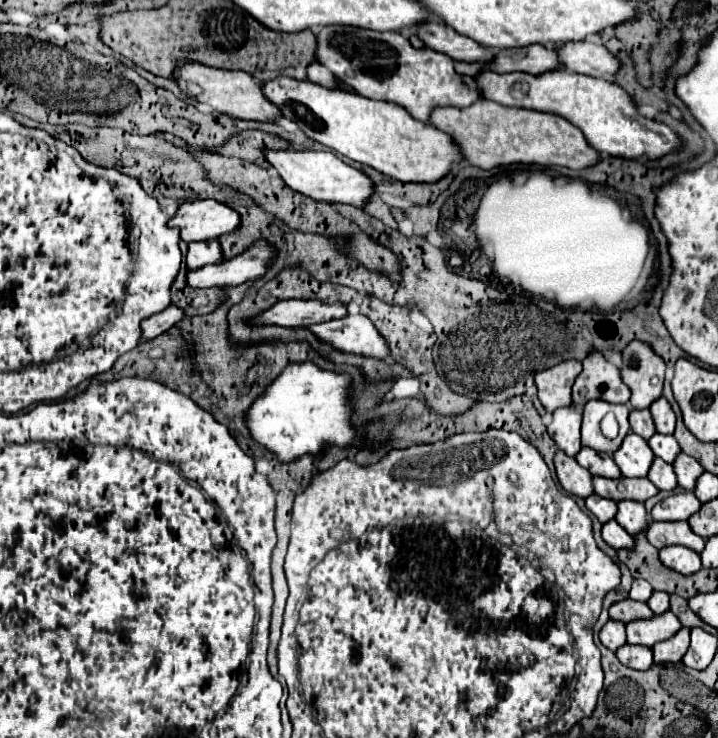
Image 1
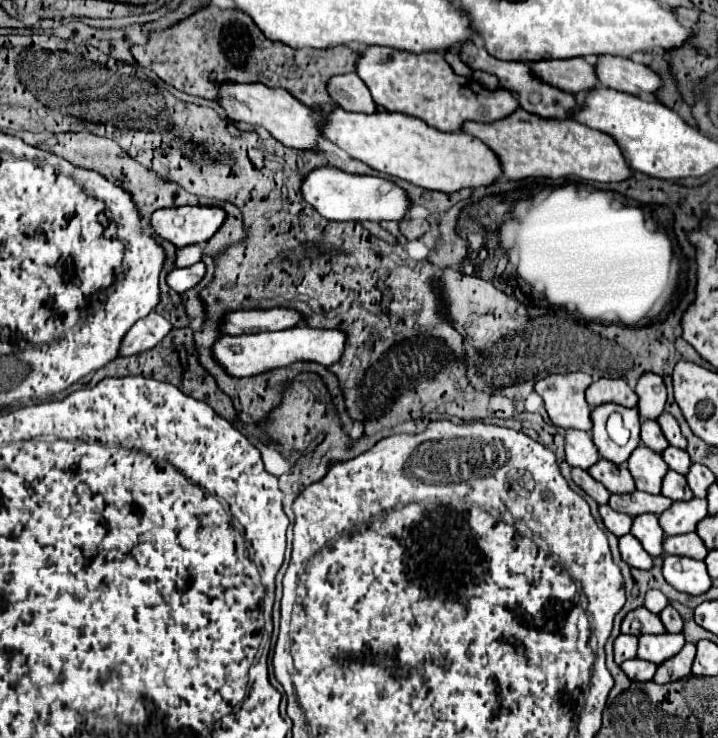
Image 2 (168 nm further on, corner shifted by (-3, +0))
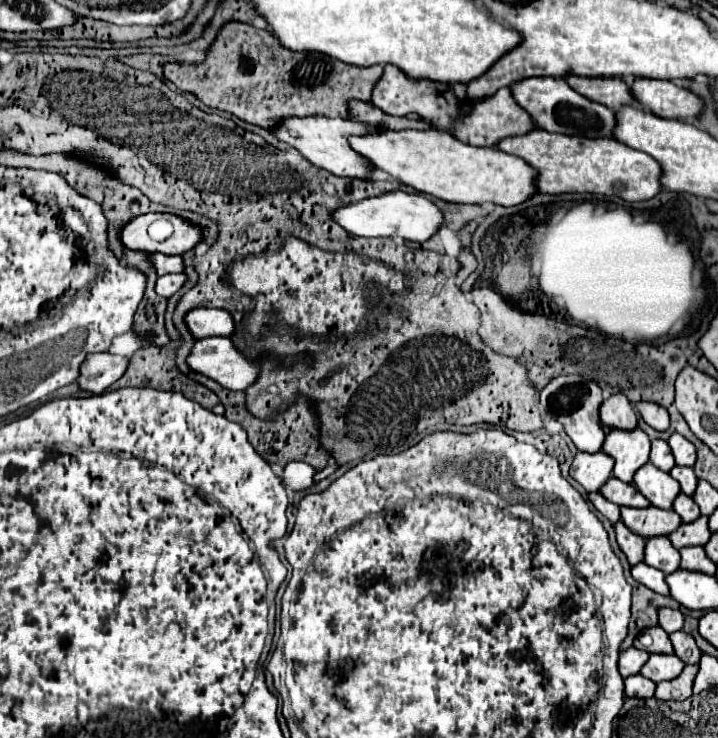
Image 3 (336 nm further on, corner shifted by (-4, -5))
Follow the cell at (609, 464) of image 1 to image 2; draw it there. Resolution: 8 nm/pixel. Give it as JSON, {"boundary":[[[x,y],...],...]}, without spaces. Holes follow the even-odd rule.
{"boundary":[[[599,459],[595,465],[589,467],[589,475],[601,481],[609,489],[609,493],[631,493],[635,489],[627,463],[613,465],[611,461]]]}

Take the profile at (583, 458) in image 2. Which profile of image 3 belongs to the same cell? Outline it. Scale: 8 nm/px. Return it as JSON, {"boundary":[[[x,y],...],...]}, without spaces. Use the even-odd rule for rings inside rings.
{"boundary":[[[578,452],[574,456],[574,462],[570,466],[570,476],[584,486],[586,492],[600,492],[600,488],[610,480],[614,460],[604,454],[582,454]]]}

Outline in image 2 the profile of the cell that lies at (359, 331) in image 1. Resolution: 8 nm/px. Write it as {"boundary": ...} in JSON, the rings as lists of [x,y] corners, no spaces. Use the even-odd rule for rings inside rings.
{"boundary":[[[297,325],[293,329],[283,329],[283,331],[263,331],[263,333],[237,335],[237,337],[223,335],[221,341],[217,341],[217,345],[213,347],[213,353],[219,365],[223,365],[229,375],[251,377],[277,367],[291,365],[295,361],[317,361],[329,367],[341,359],[345,351],[345,339],[347,333],[343,329],[315,329],[307,325]]]}

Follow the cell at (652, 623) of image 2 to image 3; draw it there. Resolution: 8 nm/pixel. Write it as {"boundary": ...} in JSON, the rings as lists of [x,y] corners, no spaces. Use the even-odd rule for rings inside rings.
{"boundary":[[[654,628],[654,630],[648,630],[648,634],[652,636],[652,646],[648,648],[650,654],[674,654],[674,648],[672,648],[672,642],[668,638],[668,634],[662,630],[662,628]]]}

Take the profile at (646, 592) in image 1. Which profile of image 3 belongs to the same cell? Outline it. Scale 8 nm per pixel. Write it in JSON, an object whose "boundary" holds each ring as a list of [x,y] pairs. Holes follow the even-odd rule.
{"boundary":[[[662,608],[660,610],[660,626],[672,634],[672,632],[678,632],[682,630],[684,626],[684,616],[680,610],[672,610],[672,608]]]}

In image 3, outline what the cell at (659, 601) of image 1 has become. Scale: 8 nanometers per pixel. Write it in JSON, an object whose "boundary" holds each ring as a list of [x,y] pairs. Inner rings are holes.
{"boundary":[[[686,632],[670,634],[670,640],[674,644],[674,654],[684,662],[684,664],[698,664],[700,662],[700,650],[694,642],[694,638]]]}

